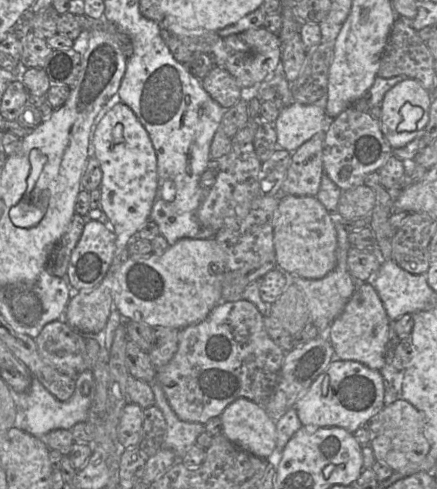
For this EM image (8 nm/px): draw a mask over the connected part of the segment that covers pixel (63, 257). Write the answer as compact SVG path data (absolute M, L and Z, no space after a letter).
M76 212L50 254L47 263L47 269L50 273L61 278L66 276L72 252L79 242L84 225L85 217Z

